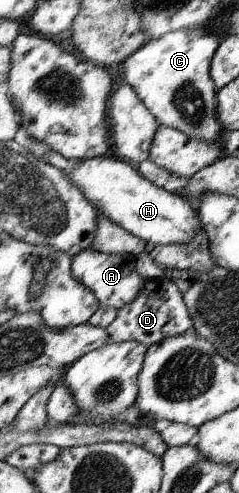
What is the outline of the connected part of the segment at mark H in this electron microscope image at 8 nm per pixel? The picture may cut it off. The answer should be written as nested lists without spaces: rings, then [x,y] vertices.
[[[116,155],[71,161],[65,172],[78,185],[78,189],[84,191],[86,198],[101,212],[100,215],[106,215],[116,225],[120,225],[146,243],[192,243],[198,239],[200,233],[206,231],[197,210],[197,202],[154,185],[137,172],[136,166],[121,158],[116,159]]]

